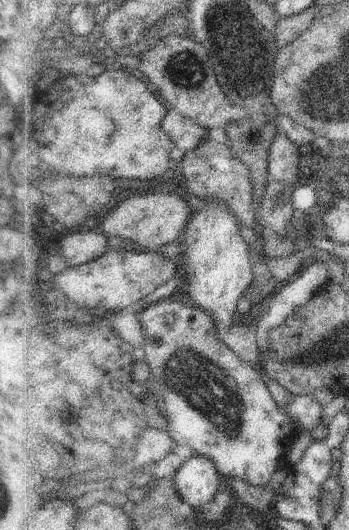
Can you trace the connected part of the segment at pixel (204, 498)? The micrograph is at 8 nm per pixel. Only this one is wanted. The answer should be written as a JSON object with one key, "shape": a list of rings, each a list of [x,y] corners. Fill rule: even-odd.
{"shape":[[[204,454],[189,457],[174,479],[177,493],[184,496],[193,507],[209,507],[223,489],[217,462]]]}

